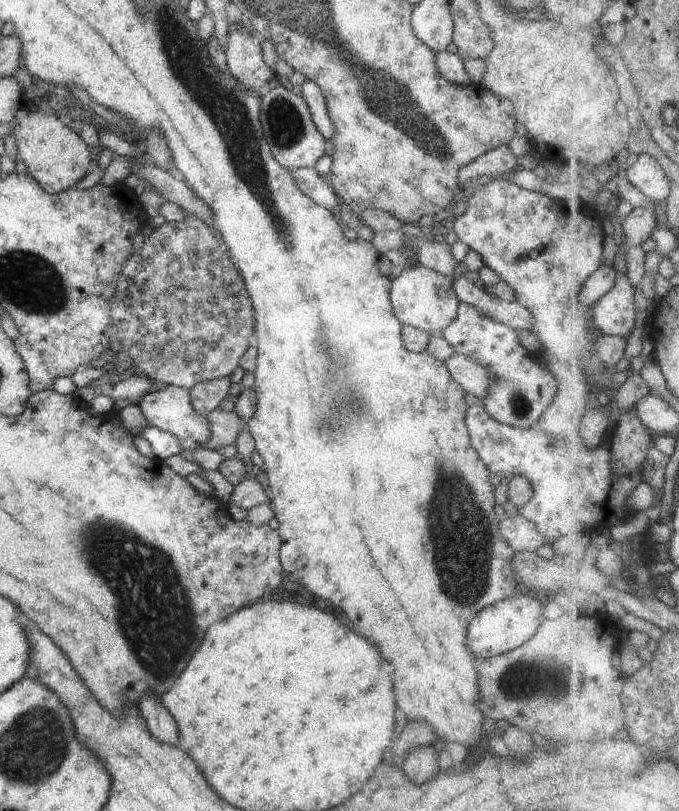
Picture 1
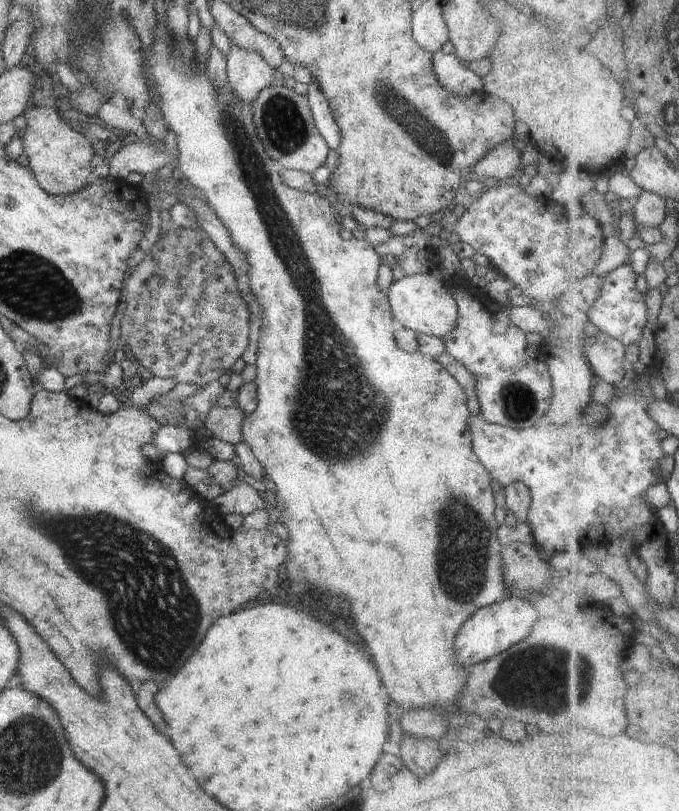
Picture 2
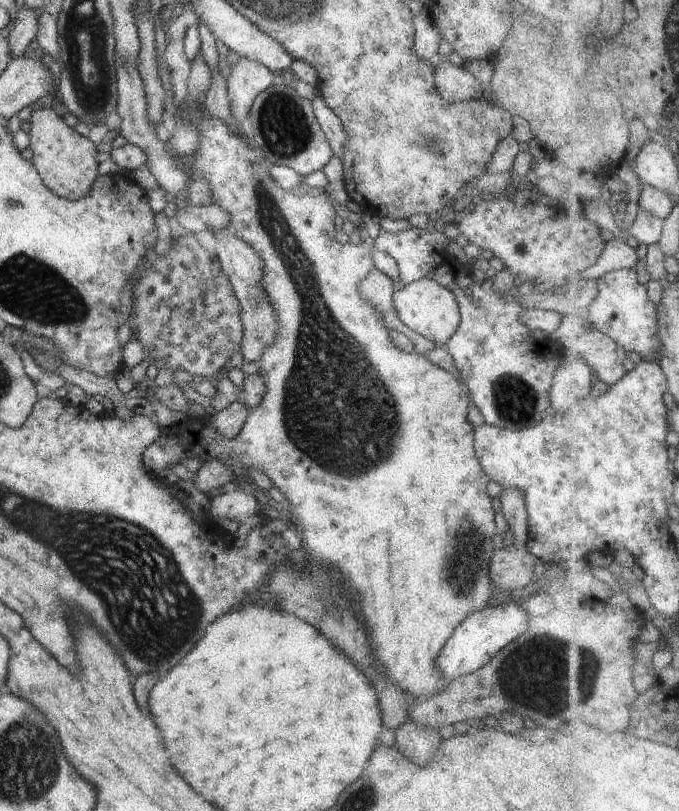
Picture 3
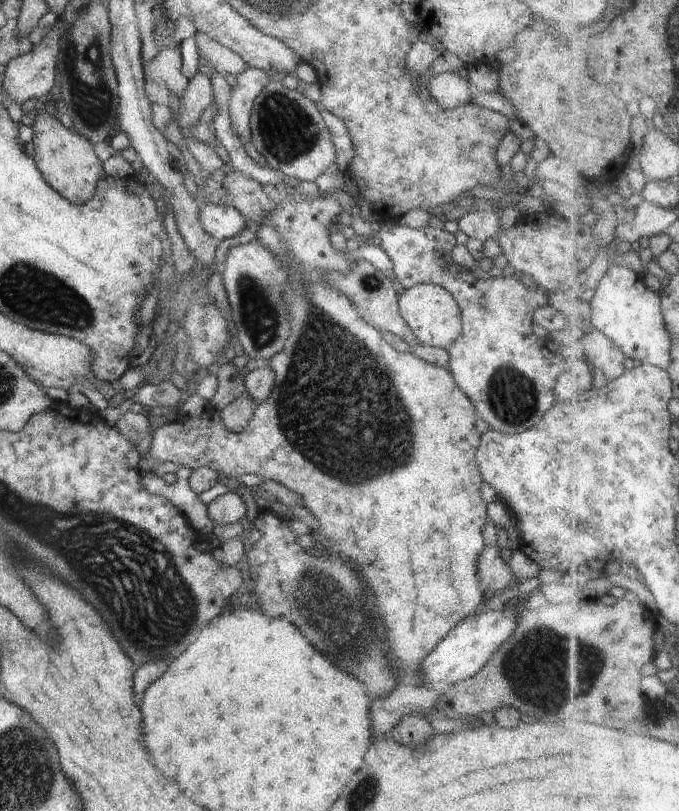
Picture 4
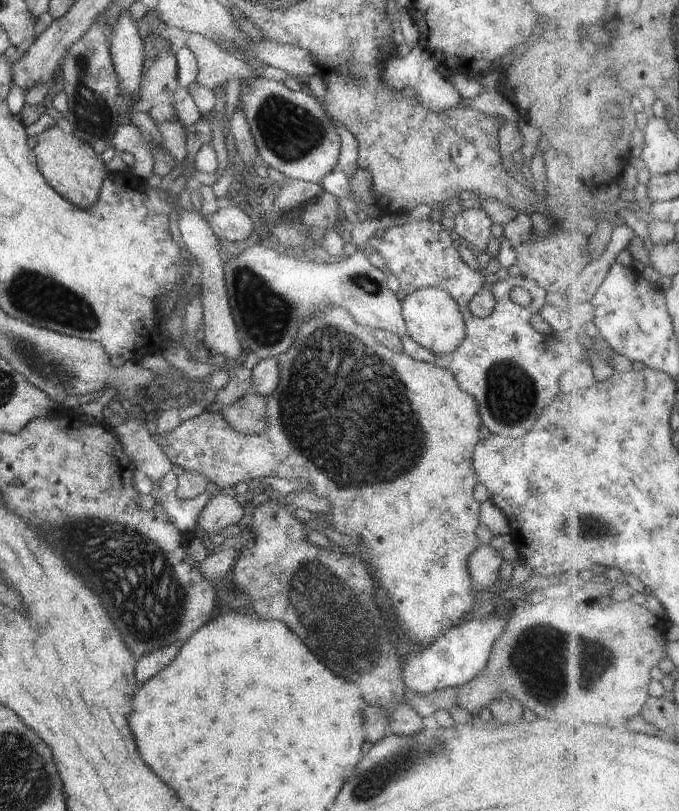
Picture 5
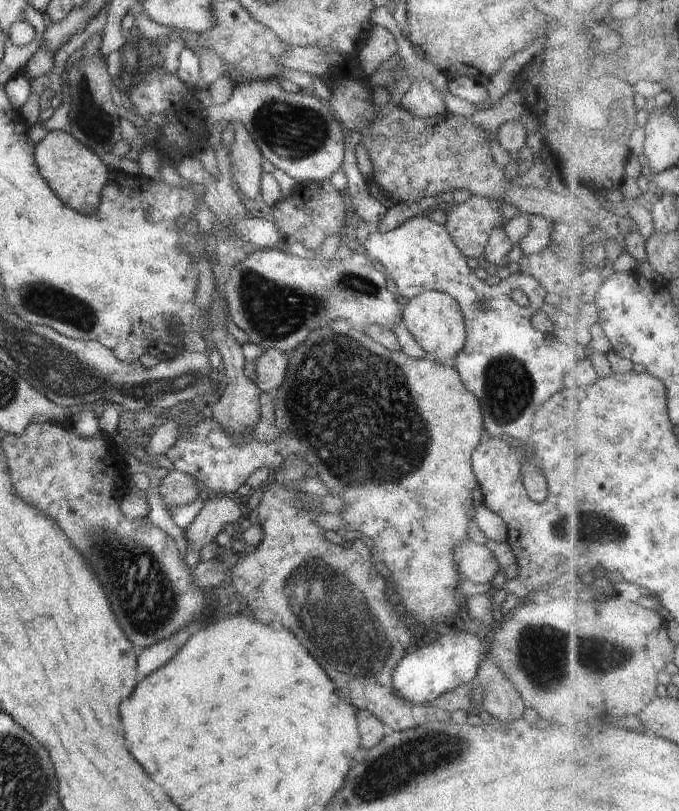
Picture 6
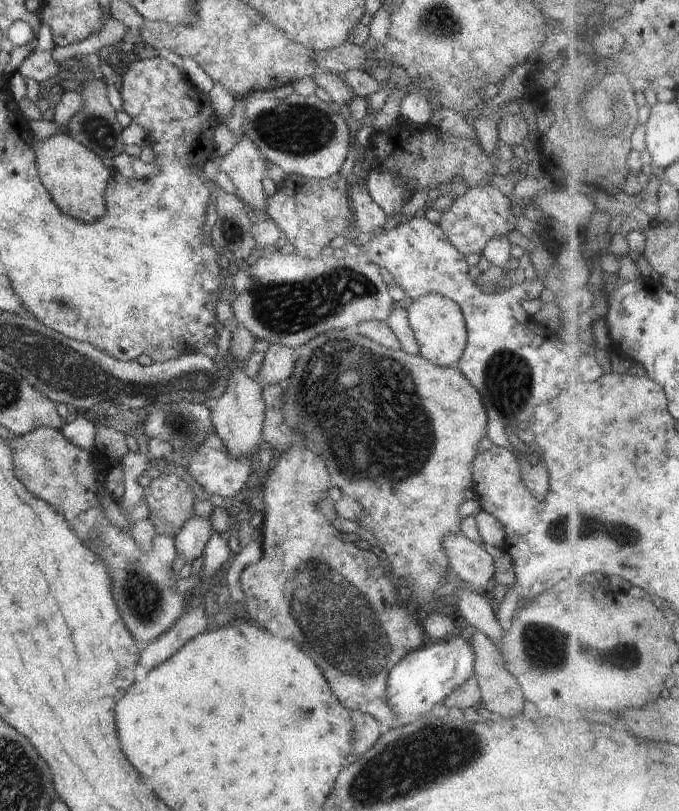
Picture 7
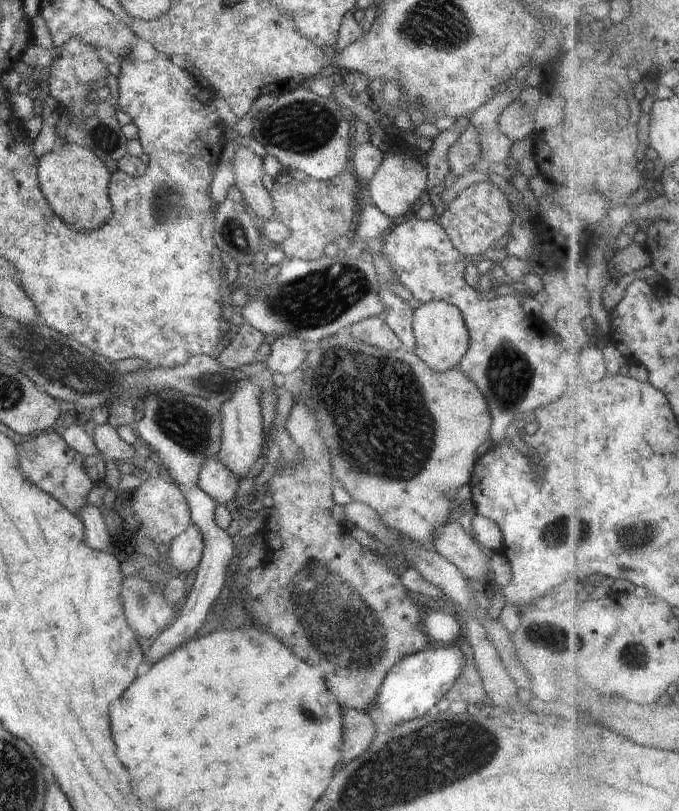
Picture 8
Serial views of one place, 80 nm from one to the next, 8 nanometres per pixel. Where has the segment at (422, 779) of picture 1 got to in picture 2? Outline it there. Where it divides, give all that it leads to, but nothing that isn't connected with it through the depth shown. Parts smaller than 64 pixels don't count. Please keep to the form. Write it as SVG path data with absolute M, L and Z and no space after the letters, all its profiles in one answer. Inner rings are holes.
M403 732L400 741L400 755L403 763L418 776L432 772L442 758L438 738L422 738Z

